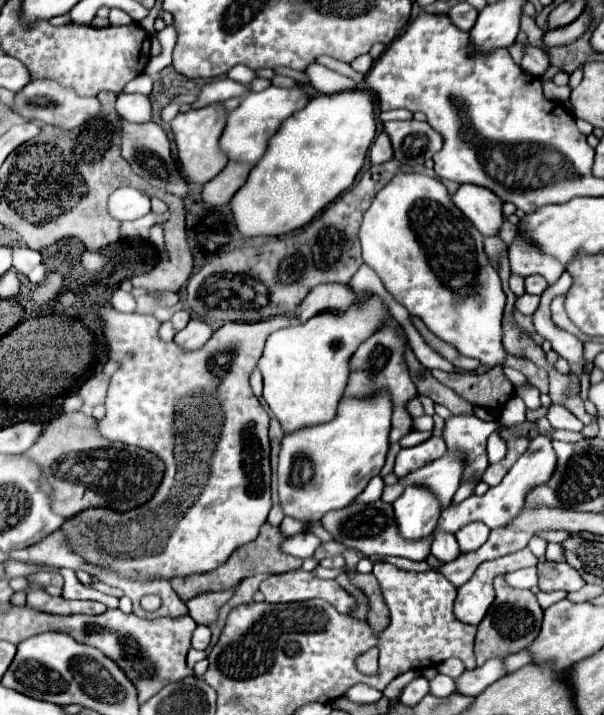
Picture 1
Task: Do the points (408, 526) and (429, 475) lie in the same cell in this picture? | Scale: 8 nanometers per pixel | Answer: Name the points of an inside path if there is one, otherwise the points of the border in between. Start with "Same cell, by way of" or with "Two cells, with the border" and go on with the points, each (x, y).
Two cells, with the border (393, 504), (397, 497), (403, 493), (405, 487), (409, 485), (422, 485), (429, 488), (435, 494), (435, 497), (440, 501), (442, 510)

